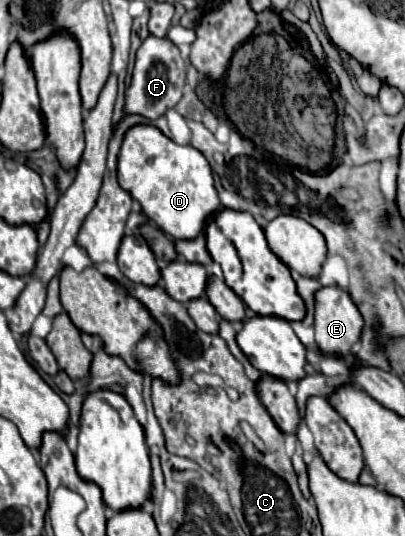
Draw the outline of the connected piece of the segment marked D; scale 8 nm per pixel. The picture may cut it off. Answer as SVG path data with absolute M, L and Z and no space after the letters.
M136 124L122 140L118 154L118 184L140 202L142 212L174 240L192 238L204 230L204 220L220 208L214 178L204 154L192 146L180 146L156 126Z

